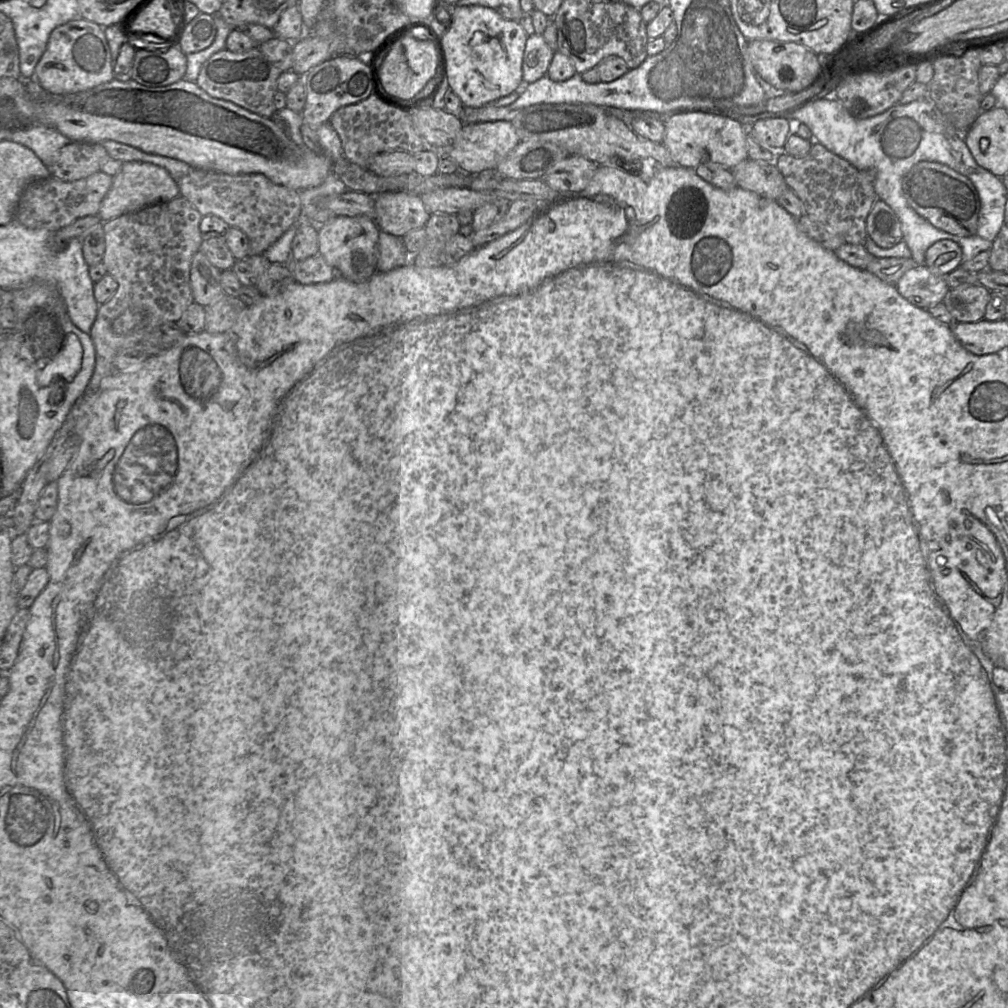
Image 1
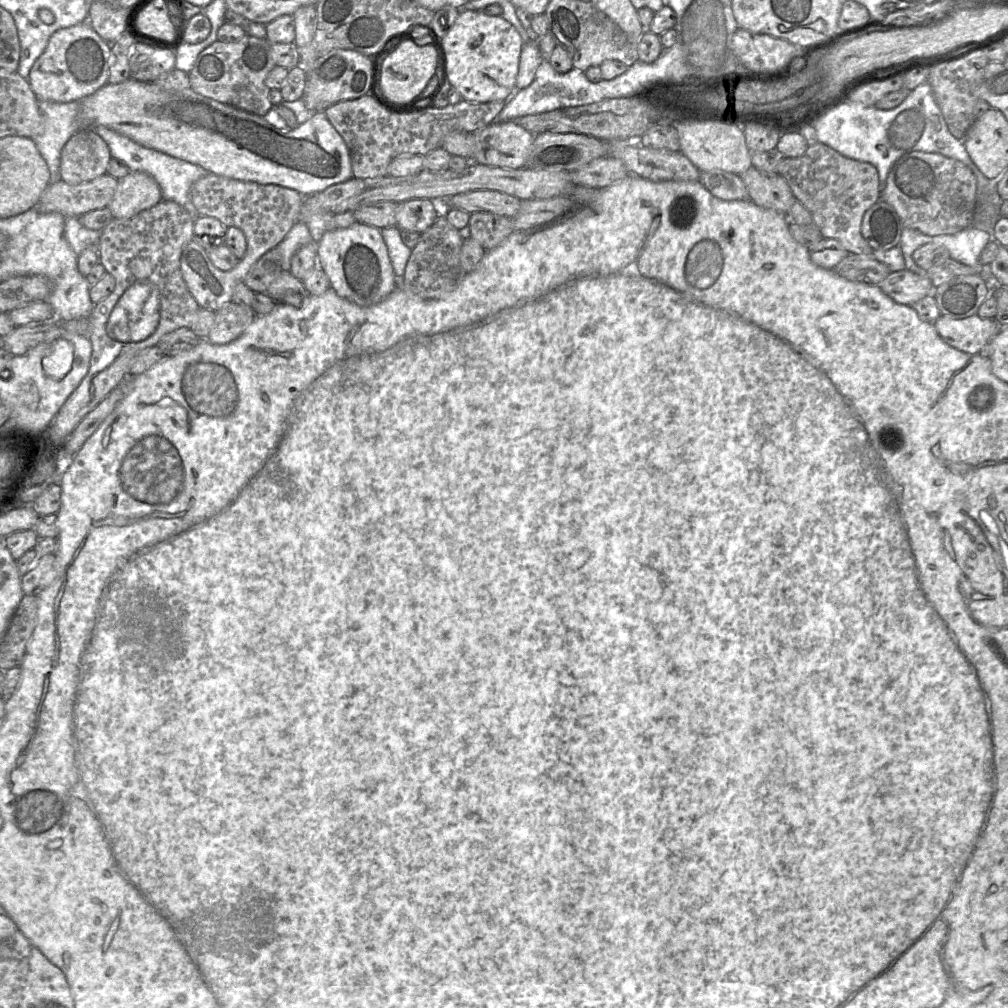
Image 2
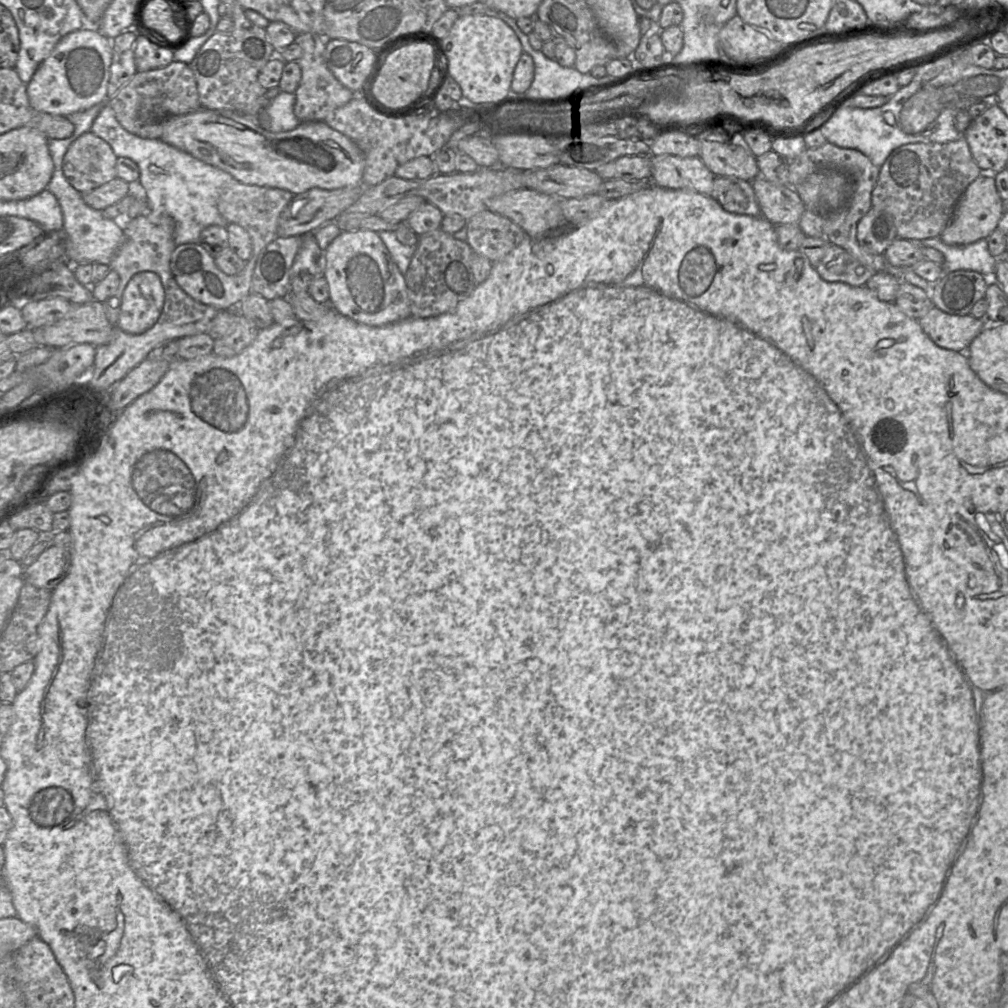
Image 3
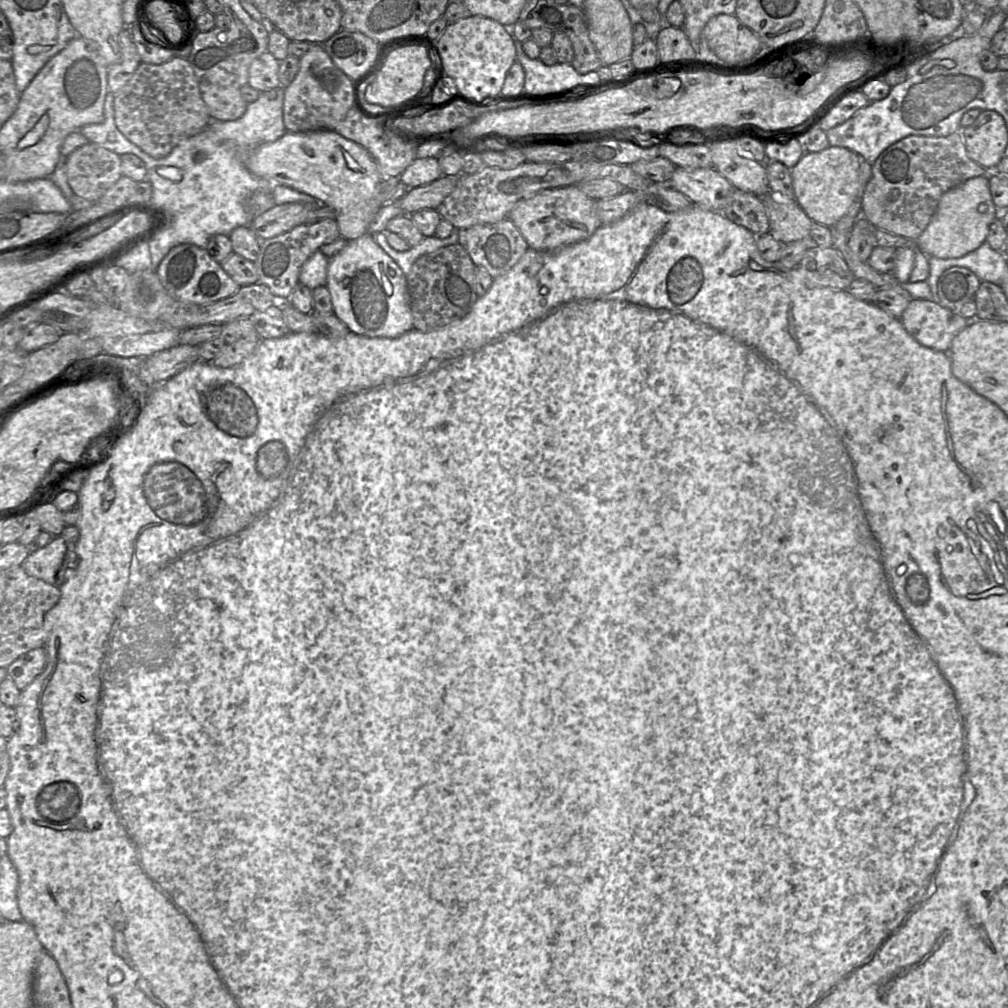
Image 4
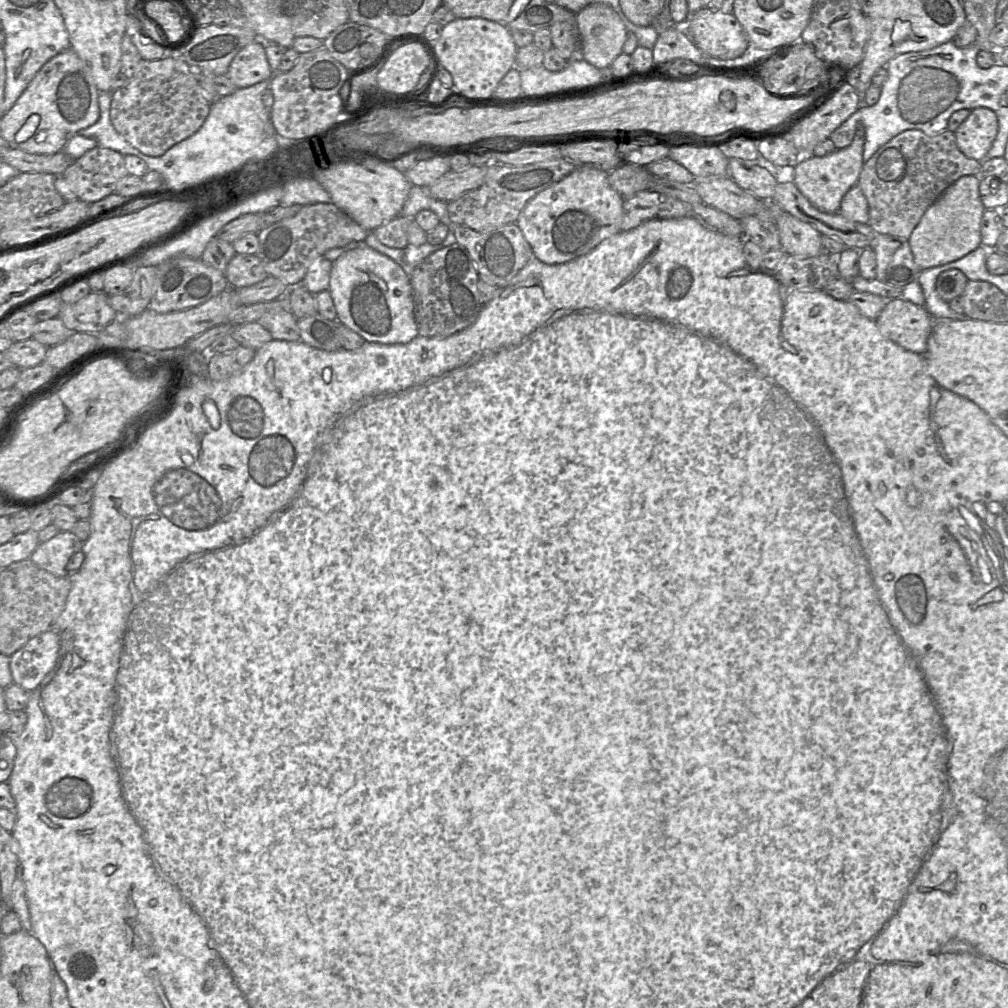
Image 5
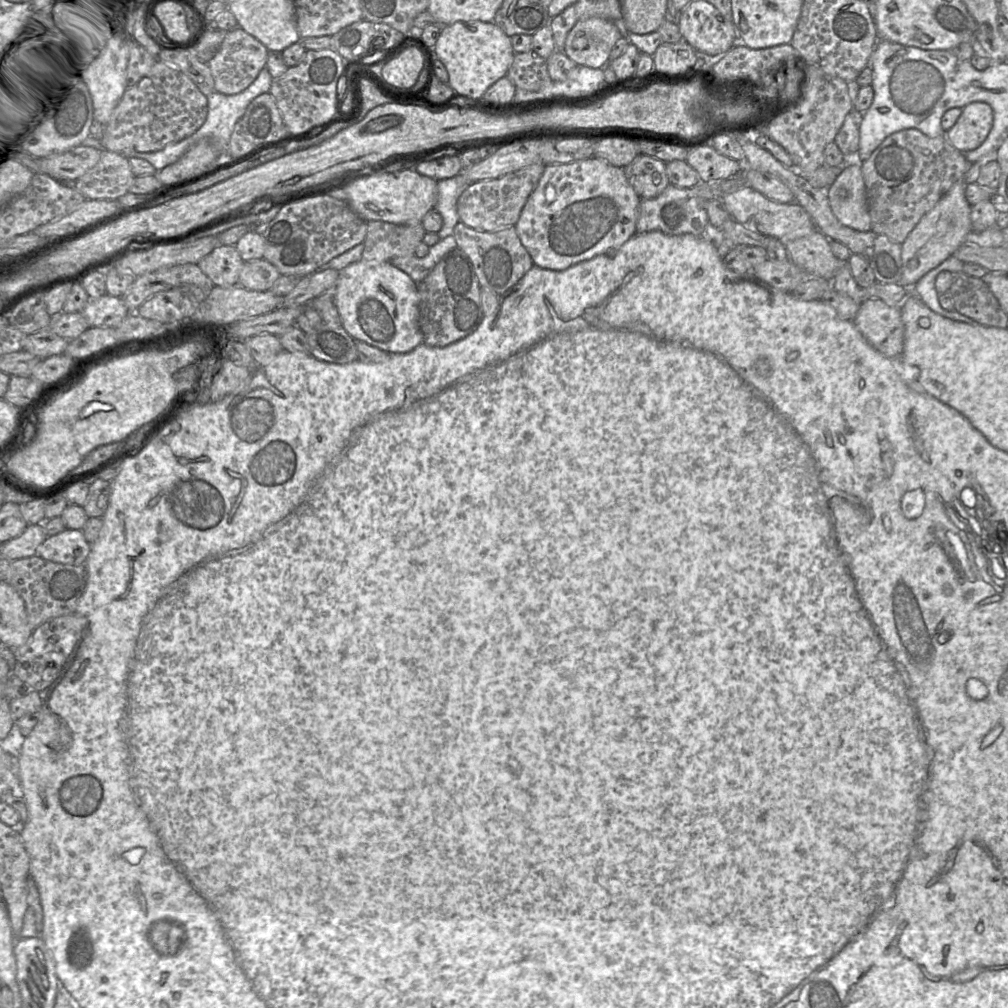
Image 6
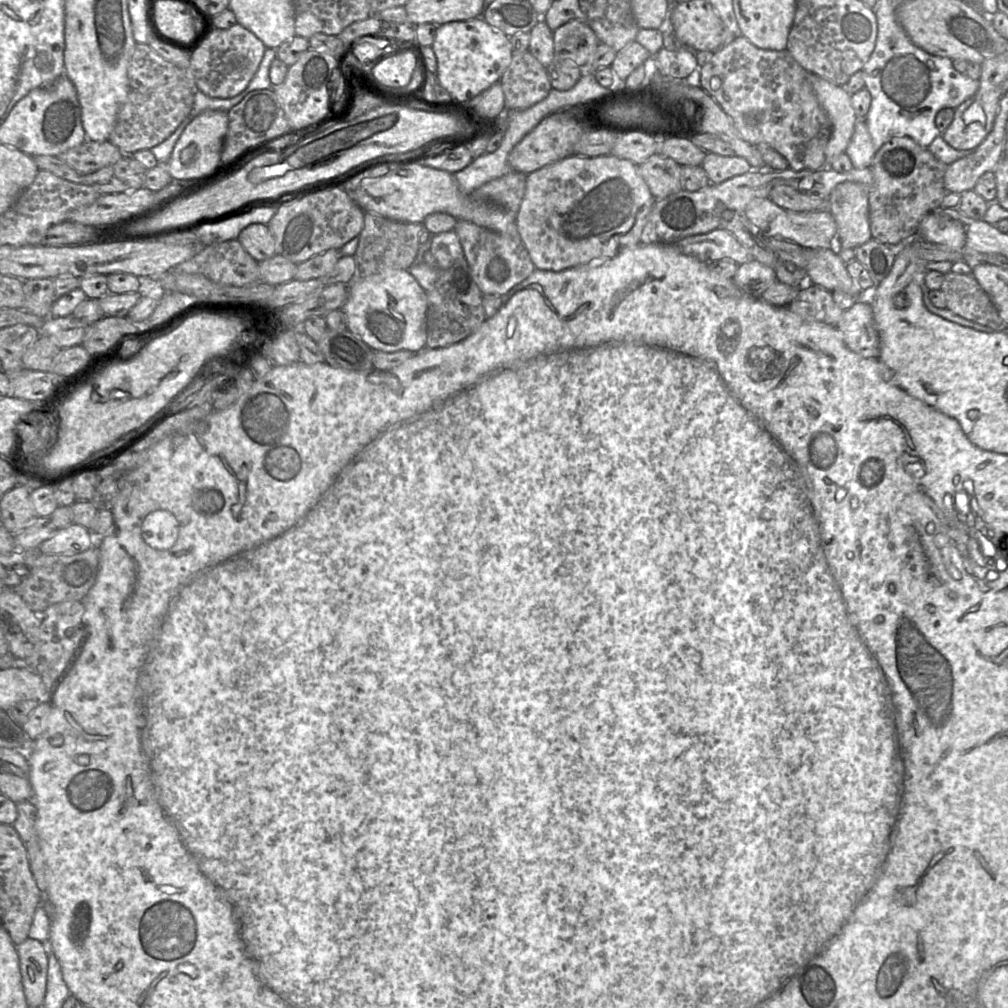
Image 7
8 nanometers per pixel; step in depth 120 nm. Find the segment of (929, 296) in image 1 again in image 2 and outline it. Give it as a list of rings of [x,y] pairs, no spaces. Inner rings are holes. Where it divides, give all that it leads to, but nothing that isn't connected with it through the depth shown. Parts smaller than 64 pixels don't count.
[[[908,269],[891,272],[877,286],[898,304],[909,306],[934,295],[935,289],[928,274],[919,275]]]

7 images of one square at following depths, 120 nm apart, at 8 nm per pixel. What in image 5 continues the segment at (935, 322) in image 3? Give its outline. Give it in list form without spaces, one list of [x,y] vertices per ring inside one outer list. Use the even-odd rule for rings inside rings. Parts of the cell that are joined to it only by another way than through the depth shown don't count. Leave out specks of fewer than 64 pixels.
[[[902,297],[890,299],[875,321],[886,338],[910,352],[926,353],[934,317],[924,306]]]

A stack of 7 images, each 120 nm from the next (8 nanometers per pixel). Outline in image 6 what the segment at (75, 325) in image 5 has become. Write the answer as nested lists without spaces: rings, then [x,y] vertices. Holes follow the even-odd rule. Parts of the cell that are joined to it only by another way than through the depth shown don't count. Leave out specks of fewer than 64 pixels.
[[[104,294],[98,298],[89,298],[80,312],[89,327],[117,327],[130,314],[122,297]]]

